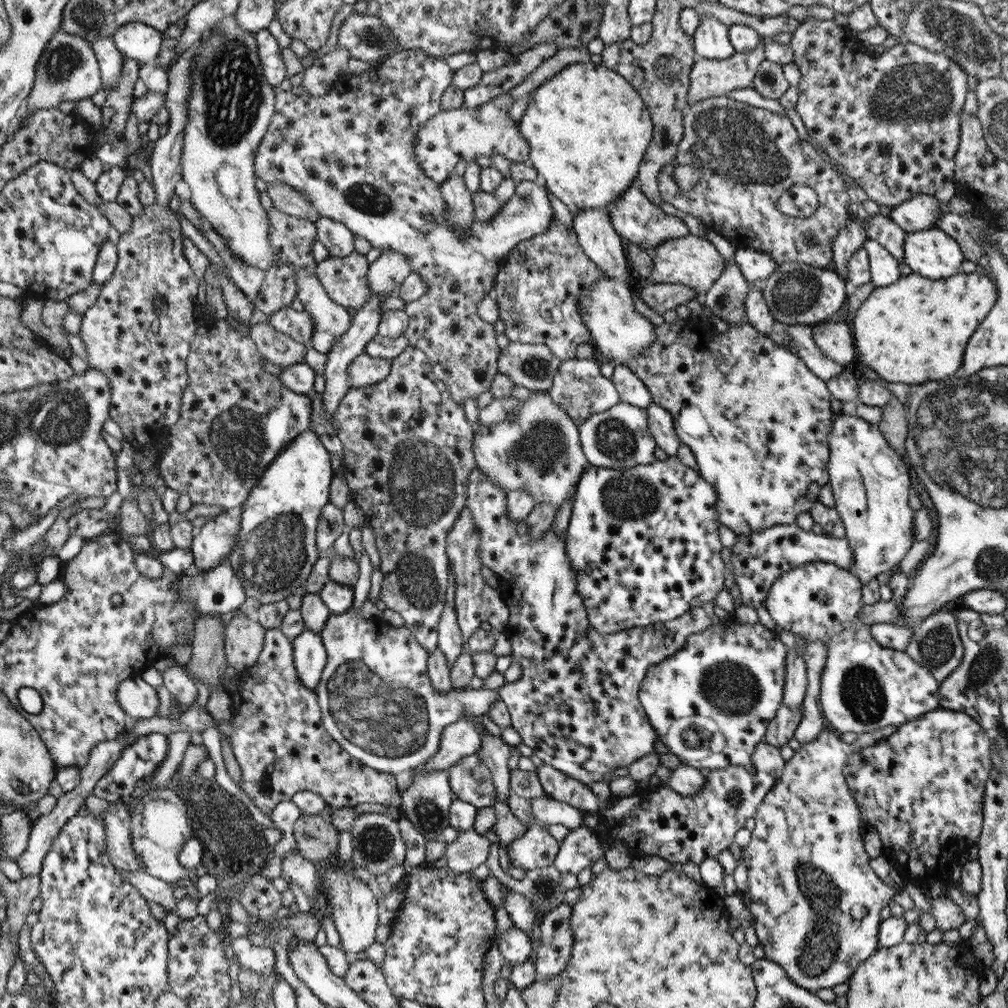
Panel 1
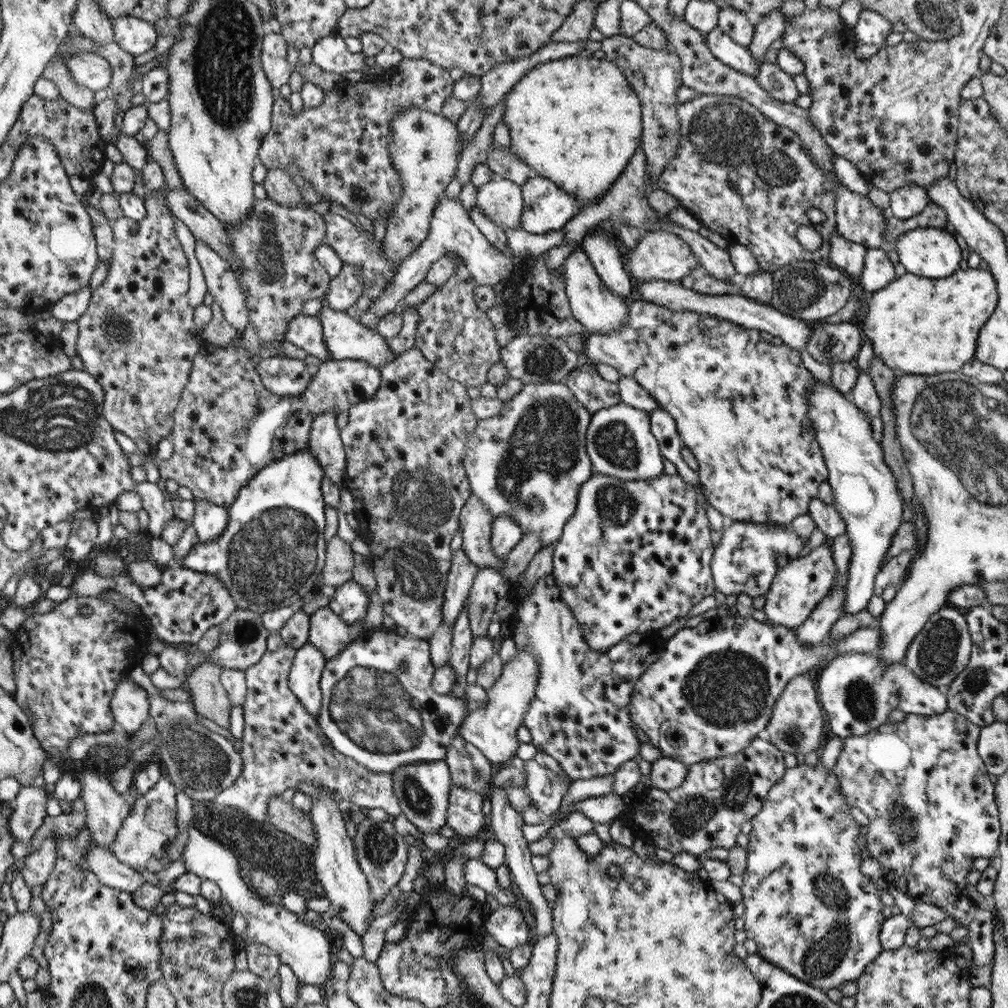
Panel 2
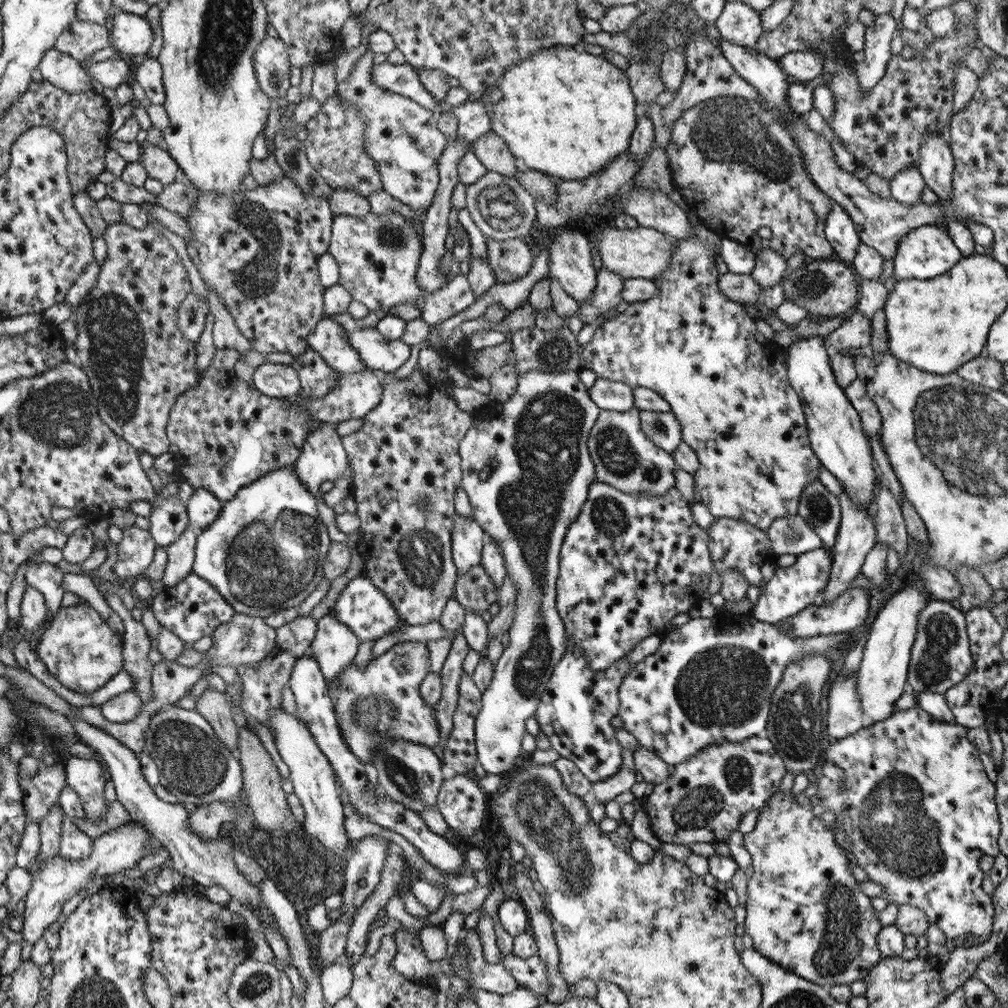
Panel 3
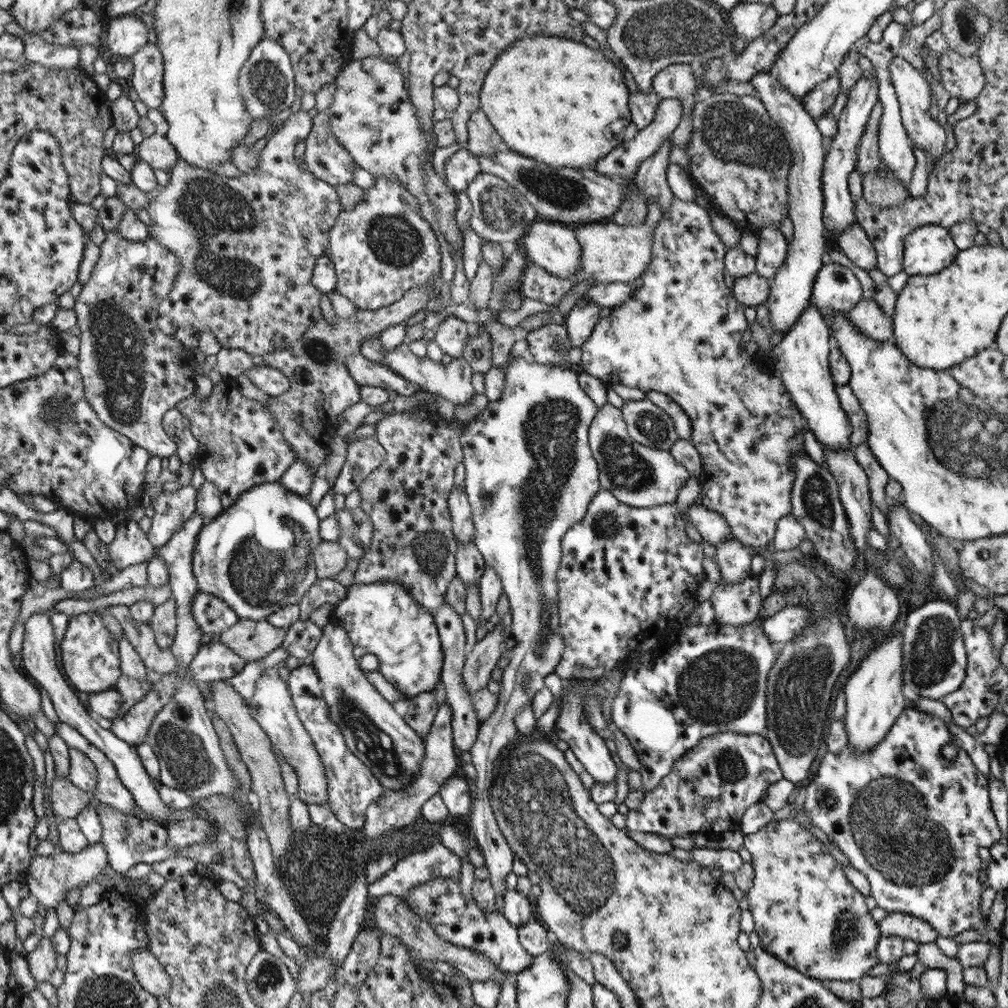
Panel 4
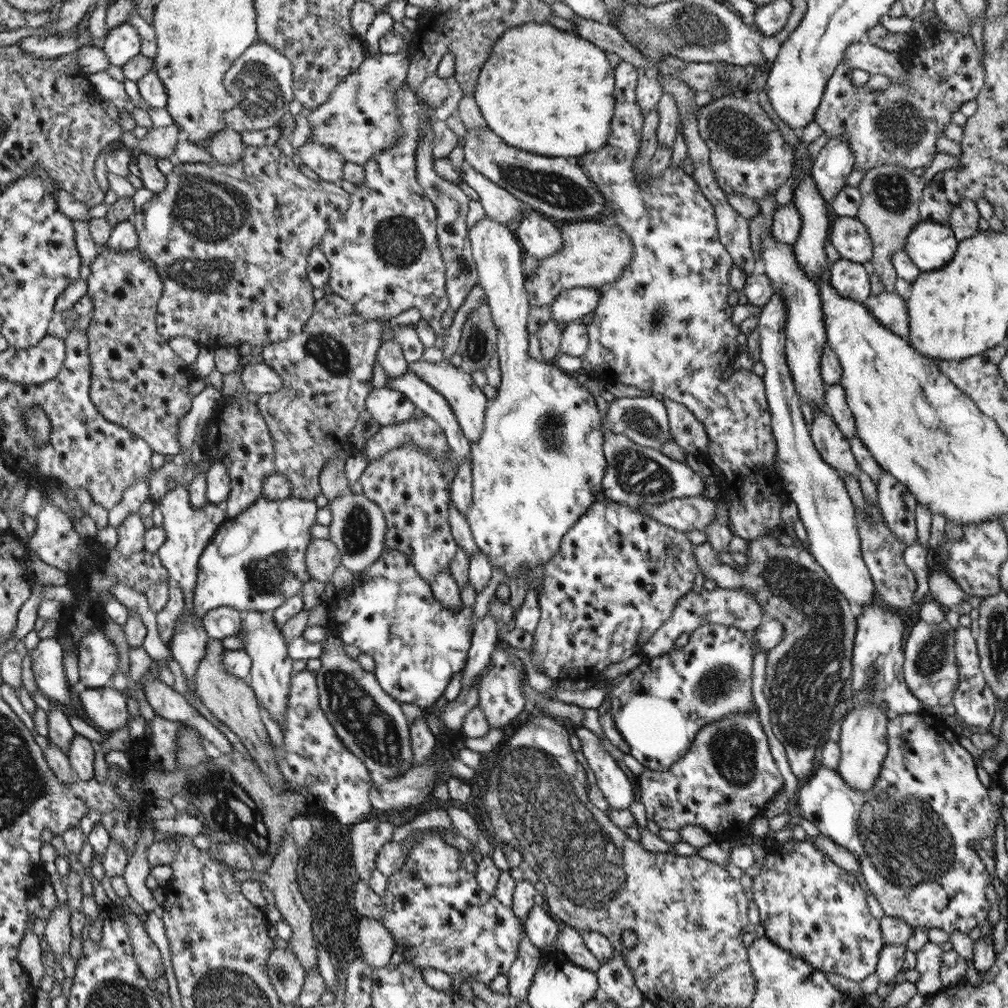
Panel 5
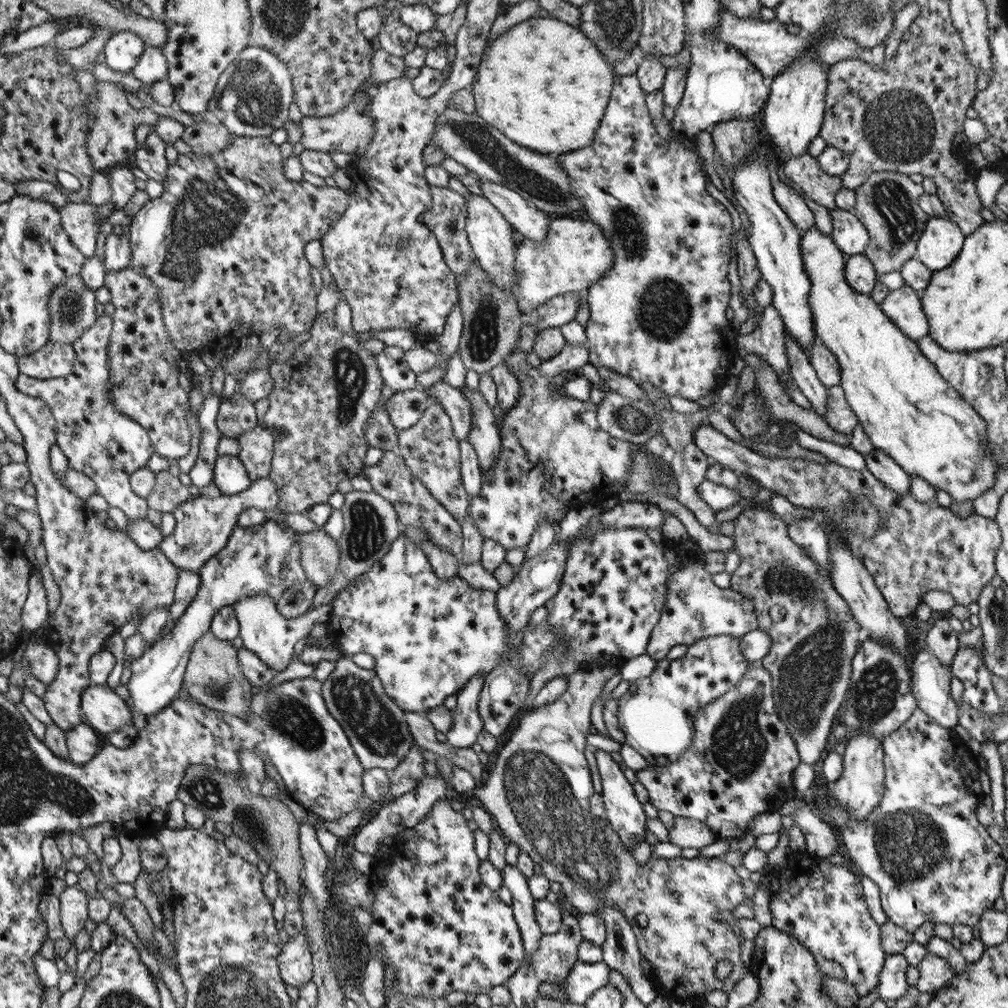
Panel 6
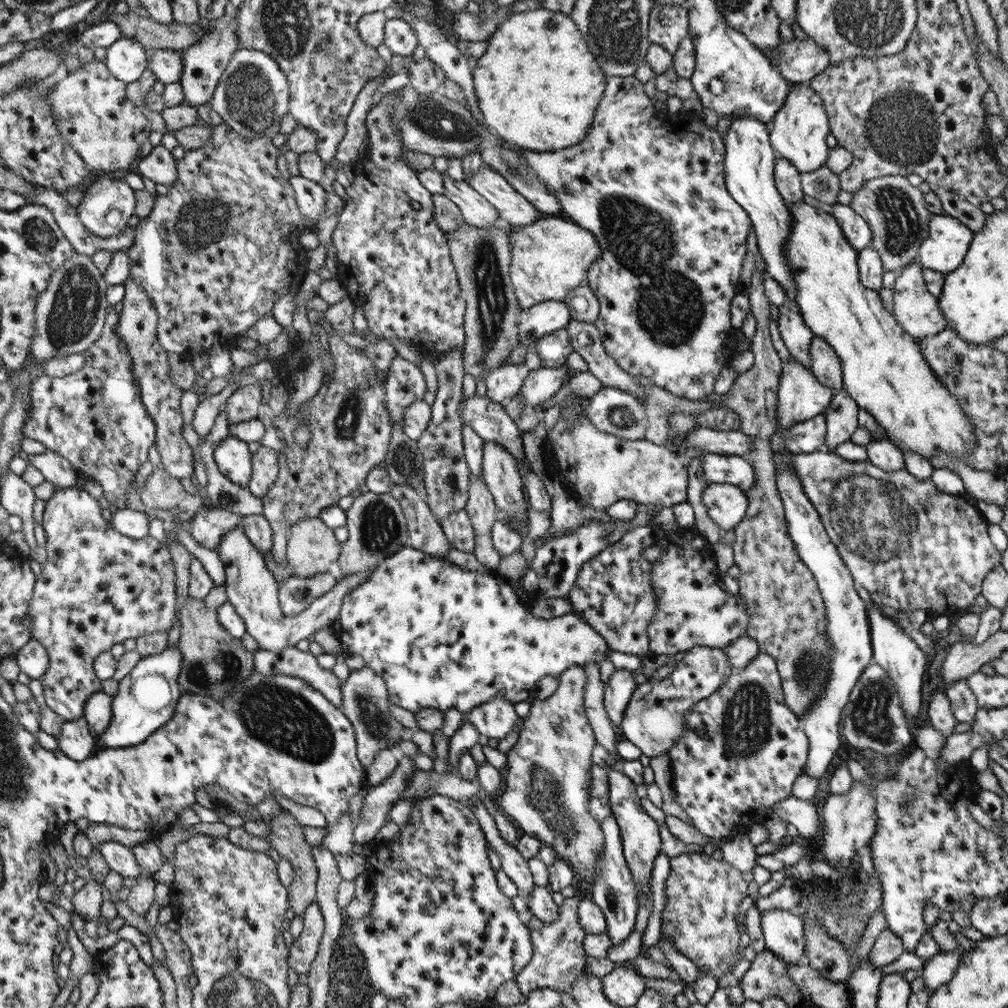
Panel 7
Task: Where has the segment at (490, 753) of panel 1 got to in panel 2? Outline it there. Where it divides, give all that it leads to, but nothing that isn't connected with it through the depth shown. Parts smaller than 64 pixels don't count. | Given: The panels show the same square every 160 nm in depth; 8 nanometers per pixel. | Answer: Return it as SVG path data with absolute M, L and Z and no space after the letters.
M491 788L488 792L489 801L492 804L491 808L491 826L496 834L495 841L500 842L505 849L505 863L510 869L512 882L514 886L518 886L518 891L522 892L523 896L530 902L532 909L534 907L534 918L536 918L536 938L546 938L553 934L553 916L551 905L540 891L540 883L537 880L537 873L532 866L532 854L530 853L529 844L522 833L524 826L523 816L510 806L508 797L503 788Z

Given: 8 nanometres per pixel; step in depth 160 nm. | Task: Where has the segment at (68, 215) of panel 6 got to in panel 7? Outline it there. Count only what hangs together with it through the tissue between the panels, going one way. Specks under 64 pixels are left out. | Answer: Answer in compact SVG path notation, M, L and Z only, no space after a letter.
M36 184L35 192L26 196L26 200L30 203L46 205L46 208L50 209L57 225L70 241L75 252L92 257L99 250L113 252L120 249L128 250L132 246L135 235L134 227L128 226L124 238L100 238L82 224L77 207L71 206L66 196L56 190Z

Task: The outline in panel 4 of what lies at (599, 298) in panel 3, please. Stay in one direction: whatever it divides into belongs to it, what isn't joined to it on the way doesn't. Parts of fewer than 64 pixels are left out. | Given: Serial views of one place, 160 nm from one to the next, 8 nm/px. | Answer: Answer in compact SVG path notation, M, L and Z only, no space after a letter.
M578 299L572 311L566 317L566 329L571 336L572 345L581 348L584 342L591 337L596 324L601 320L600 311L603 306L589 301Z

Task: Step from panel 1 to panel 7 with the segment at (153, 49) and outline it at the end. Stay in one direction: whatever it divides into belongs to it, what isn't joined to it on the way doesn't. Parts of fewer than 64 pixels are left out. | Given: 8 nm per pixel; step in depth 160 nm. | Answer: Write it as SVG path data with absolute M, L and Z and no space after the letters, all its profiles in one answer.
M120 37L107 47L106 64L120 80L134 82L147 70L148 49L132 37Z

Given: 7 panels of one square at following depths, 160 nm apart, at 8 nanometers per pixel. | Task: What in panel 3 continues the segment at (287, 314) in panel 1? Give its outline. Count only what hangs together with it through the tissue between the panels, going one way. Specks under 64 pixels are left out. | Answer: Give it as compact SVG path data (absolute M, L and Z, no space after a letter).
M328 315L320 320L311 332L308 348L316 350L316 353L338 373L356 374L355 372L368 370L364 361L360 361L358 352L346 343L346 330Z

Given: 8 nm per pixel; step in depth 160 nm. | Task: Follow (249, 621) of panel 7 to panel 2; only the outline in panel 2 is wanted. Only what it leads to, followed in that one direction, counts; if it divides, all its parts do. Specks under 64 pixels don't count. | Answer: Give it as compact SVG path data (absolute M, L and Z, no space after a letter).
M321 788L321 796L319 800L312 798L314 805L310 816L312 826L314 826L316 834L316 858L314 858L314 871L316 878L323 887L323 894L330 900L330 912L334 916L341 918L352 931L362 937L368 926L372 922L370 912L374 908L374 897L371 893L370 882L366 882L367 876L362 874L363 868L356 862L356 854L354 854L354 846L350 836L346 836L346 824L340 816L338 804L336 804L335 796L328 793L325 788Z

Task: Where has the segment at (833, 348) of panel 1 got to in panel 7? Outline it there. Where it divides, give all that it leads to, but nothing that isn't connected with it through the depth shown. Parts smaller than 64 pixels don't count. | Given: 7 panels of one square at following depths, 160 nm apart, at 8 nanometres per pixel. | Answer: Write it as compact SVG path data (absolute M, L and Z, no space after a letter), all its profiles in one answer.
M915 259L908 264L908 266L901 269L901 273L897 276L893 291L893 316L896 318L899 326L916 340L940 334L940 332L949 328L948 321L946 321L946 318L942 315L942 311L939 309L937 297L931 292L928 292L926 288L918 259Z

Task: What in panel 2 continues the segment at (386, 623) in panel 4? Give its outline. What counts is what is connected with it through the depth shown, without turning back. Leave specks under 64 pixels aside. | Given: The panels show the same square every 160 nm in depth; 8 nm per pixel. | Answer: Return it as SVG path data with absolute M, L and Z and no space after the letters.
M353 579L336 587L329 607L346 624L352 624L365 619L371 602L371 593L367 592L366 585Z

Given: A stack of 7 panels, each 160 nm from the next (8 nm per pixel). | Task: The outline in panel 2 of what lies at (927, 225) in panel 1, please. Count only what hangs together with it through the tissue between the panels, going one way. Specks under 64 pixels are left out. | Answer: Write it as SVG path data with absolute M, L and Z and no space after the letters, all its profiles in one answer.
M917 184L897 188L889 193L889 197L892 216L900 219L920 214L931 203L927 190Z

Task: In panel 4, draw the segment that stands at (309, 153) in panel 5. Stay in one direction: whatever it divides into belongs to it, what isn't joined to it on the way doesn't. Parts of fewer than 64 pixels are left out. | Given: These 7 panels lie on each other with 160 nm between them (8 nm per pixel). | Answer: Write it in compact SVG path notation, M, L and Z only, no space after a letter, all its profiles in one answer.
M325 110L313 118L314 126L305 140L303 162L307 170L331 185L350 184L358 166L354 157L332 132Z

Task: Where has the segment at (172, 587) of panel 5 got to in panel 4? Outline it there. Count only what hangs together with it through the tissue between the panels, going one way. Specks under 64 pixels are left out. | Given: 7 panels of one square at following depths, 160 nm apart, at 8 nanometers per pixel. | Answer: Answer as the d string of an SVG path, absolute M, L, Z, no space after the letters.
M170 596L167 602L155 606L153 615L148 622L152 626L152 638L156 642L155 647L160 650L170 648L174 640L177 629L177 603L173 596Z

